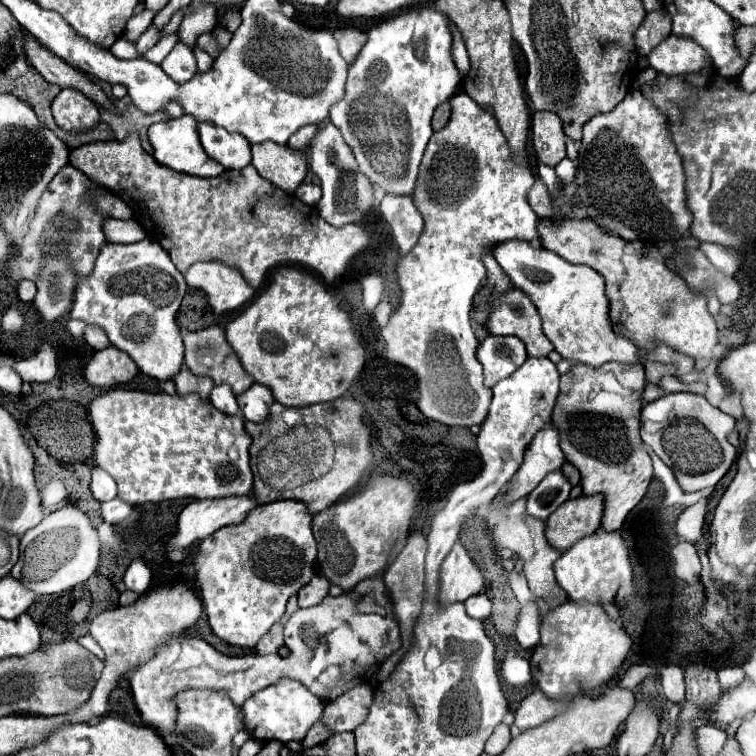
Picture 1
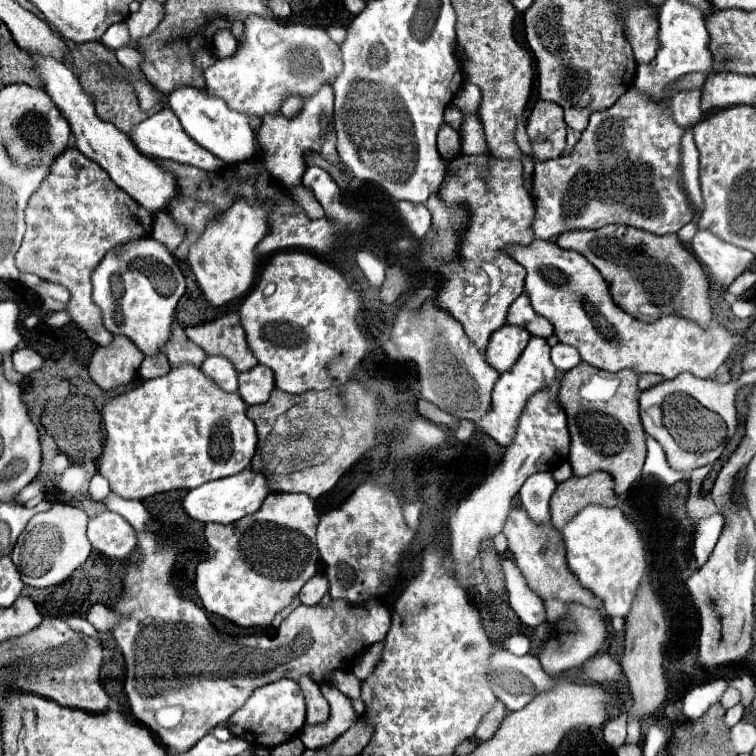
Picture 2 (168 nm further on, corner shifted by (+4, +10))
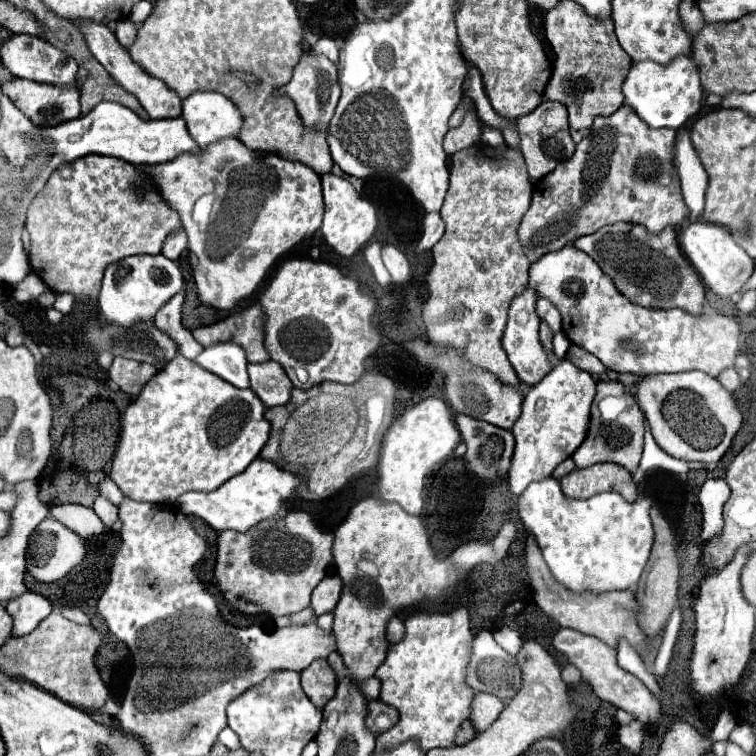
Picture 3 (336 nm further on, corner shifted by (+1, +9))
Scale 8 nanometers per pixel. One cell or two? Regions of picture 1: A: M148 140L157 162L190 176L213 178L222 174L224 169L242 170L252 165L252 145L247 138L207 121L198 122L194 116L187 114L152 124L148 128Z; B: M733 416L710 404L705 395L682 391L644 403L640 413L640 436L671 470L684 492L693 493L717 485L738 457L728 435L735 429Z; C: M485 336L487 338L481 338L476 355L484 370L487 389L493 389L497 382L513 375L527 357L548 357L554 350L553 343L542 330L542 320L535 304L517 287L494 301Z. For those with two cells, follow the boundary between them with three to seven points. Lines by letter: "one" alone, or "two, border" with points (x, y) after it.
A: two, border (198, 122), (196, 130), (198, 141), (202, 145), (203, 150), (224, 168)
B: one
C: two, border (487, 334), (515, 335), (524, 344), (528, 356)

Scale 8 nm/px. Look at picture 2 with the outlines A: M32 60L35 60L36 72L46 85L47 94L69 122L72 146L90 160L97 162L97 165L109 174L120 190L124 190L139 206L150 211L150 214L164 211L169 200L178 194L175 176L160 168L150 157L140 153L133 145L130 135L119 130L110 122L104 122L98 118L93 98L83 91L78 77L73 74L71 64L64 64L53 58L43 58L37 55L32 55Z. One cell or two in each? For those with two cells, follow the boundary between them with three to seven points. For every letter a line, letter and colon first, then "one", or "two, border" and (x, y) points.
A: one

